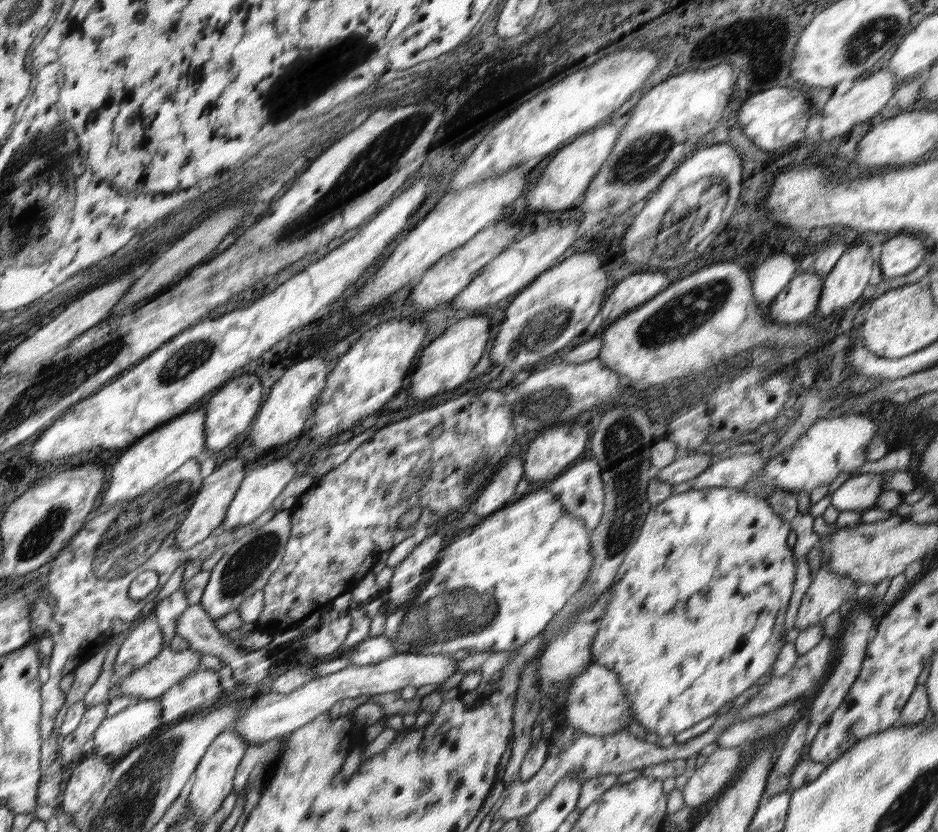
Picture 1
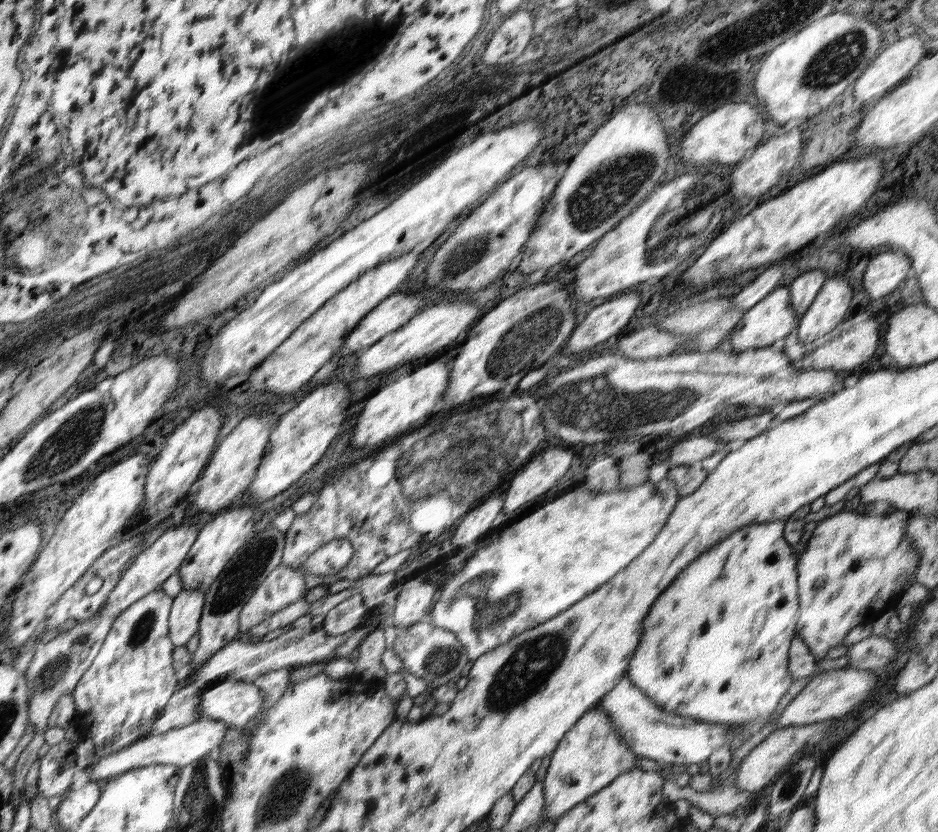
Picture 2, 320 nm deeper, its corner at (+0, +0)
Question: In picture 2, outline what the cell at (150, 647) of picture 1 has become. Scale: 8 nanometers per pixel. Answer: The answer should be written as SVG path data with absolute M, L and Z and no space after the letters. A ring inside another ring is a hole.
M156 590L124 610L112 625L111 633L107 635L108 646L104 646L104 654L100 654L100 658L95 659L96 666L92 666L92 670L88 670L88 674L83 675L84 678L79 681L80 686L76 685L76 690L73 690L78 714L77 722L89 725L88 736L96 747L96 758L127 749L128 745L145 738L152 726L155 726L157 717L167 706L168 698L176 690L178 678L172 668L174 646L168 636L168 618L172 602L172 597L162 590Z

